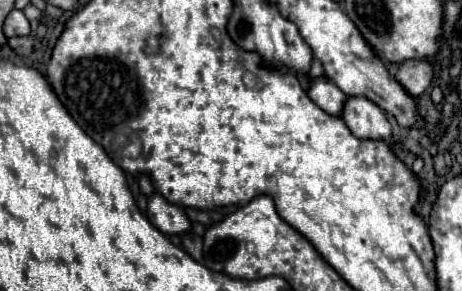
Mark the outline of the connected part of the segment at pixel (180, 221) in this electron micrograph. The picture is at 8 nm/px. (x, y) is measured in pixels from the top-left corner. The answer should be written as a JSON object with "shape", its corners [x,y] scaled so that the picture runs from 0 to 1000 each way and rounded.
{"shape":[[[333,663],[320,698],[320,753],[355,808],[377,808],[411,787],[411,753],[390,704],[364,698],[346,663]]]}

